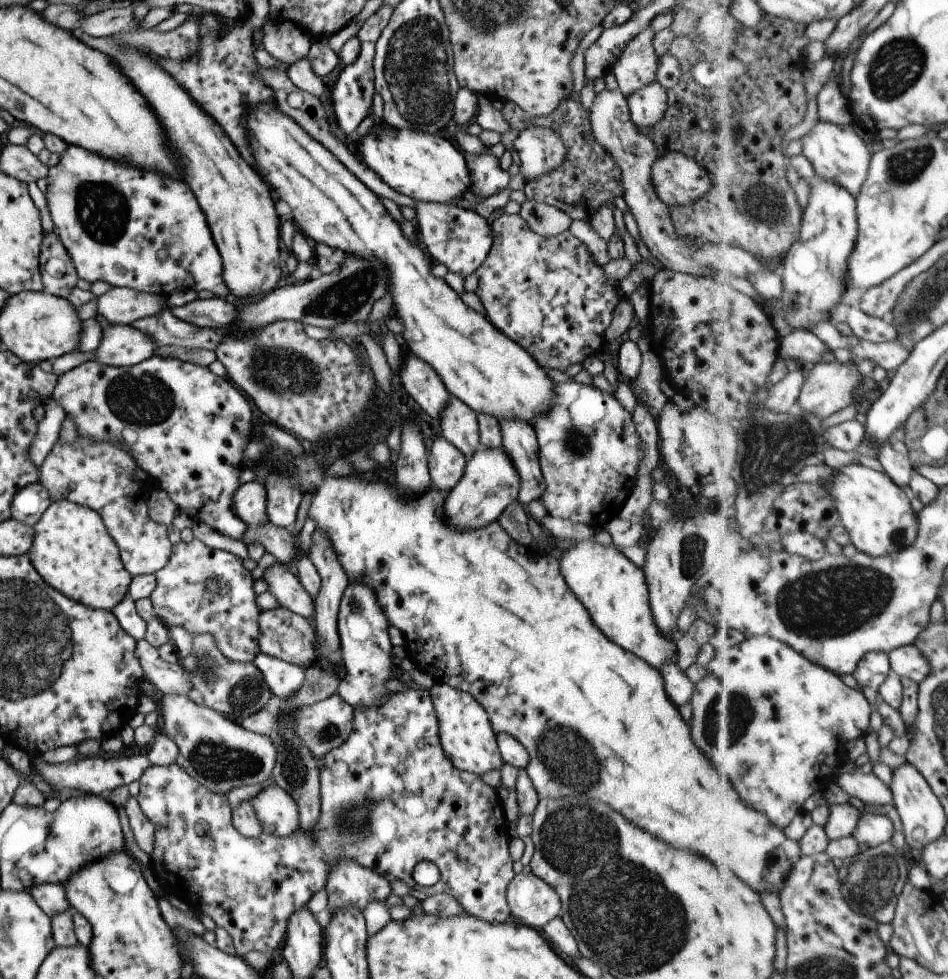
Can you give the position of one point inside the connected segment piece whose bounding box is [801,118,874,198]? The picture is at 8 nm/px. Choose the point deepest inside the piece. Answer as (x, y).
(839, 154)

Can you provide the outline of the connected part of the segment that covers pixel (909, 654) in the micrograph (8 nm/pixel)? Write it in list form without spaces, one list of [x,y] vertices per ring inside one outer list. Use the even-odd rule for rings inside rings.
[[[917,645],[903,646],[890,653],[892,668],[895,674],[903,678],[912,678],[916,682],[928,680],[932,674],[932,662]]]

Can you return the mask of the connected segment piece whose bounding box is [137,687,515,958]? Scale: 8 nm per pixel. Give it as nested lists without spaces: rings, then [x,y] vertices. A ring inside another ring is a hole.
[[[396,687],[388,698],[384,696],[382,706],[356,706],[354,708],[354,730],[352,730],[352,734],[350,734],[344,744],[340,744],[338,748],[330,750],[322,758],[324,758],[325,767],[321,770],[319,776],[320,816],[318,816],[318,824],[314,826],[314,830],[308,832],[308,830],[298,828],[298,832],[294,832],[294,834],[286,837],[262,831],[258,838],[242,836],[231,822],[232,816],[228,797],[224,796],[224,794],[210,792],[204,786],[200,786],[200,783],[196,782],[181,767],[179,762],[170,764],[170,766],[150,764],[140,777],[140,790],[137,801],[144,816],[154,824],[155,845],[150,855],[150,866],[163,891],[168,895],[181,897],[184,902],[189,904],[192,911],[199,911],[213,918],[220,928],[224,928],[228,932],[230,938],[232,938],[237,955],[243,958],[252,950],[270,956],[276,948],[282,946],[283,939],[287,933],[288,918],[294,912],[300,912],[304,906],[307,906],[310,898],[326,886],[328,872],[332,872],[328,862],[332,864],[332,862],[338,862],[342,858],[350,858],[350,860],[358,862],[360,866],[364,866],[364,868],[368,868],[372,872],[378,872],[389,883],[394,882],[394,880],[400,880],[400,882],[407,884],[411,890],[420,890],[428,897],[435,894],[449,894],[460,903],[460,906],[464,908],[466,913],[476,918],[491,923],[500,923],[511,919],[511,909],[506,900],[506,889],[515,873],[512,869],[513,860],[509,853],[509,843],[512,837],[509,832],[509,822],[506,818],[507,809],[504,807],[504,802],[500,800],[497,790],[494,790],[489,783],[485,783],[481,776],[458,770],[458,768],[452,766],[452,763],[444,754],[442,744],[440,744],[438,716],[434,712],[429,689],[414,690]],[[422,861],[433,862],[440,869],[440,880],[436,884],[429,887],[416,884],[412,873],[416,864]]]

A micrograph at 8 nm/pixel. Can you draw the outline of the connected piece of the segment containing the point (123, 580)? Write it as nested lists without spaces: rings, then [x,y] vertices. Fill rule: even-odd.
[[[69,500],[51,501],[33,528],[34,540],[27,555],[46,584],[70,600],[108,612],[112,612],[128,595],[133,577],[124,568],[118,544],[95,510]]]

